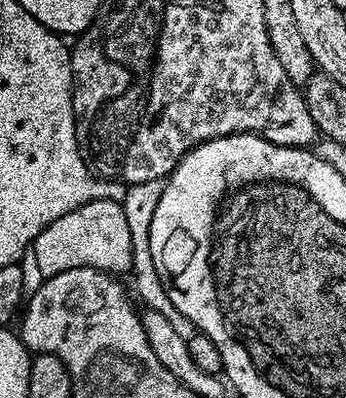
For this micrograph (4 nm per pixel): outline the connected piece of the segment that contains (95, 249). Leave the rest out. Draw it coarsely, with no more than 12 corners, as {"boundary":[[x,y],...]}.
{"boundary":[[91,201],[34,242],[47,279],[90,265],[132,265],[132,225],[118,201]]}

